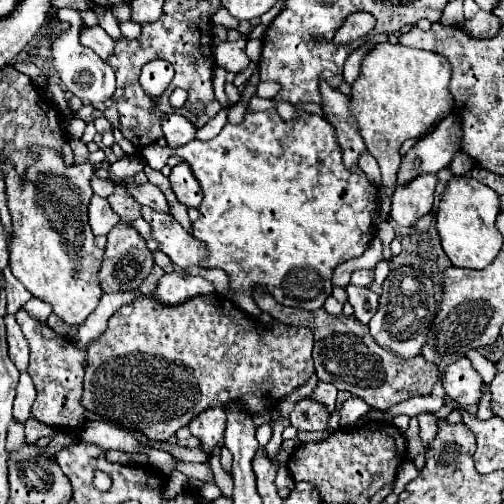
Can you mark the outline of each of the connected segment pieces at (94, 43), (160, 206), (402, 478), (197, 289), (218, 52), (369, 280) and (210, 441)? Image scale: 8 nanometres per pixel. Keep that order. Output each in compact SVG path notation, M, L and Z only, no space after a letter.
M101 26L83 28L81 30L81 44L91 48L101 60L107 60L113 54L113 48L115 48L115 40L111 40Z
M127 182L127 186L129 186L129 192L133 194L133 198L135 198L139 204L149 206L149 208L153 208L153 210L157 210L157 212L169 212L169 204L167 204L163 192L161 192L157 186L153 186L153 184L135 186L135 184L131 184L131 182Z
M404 461L399 467L397 473L397 478L394 482L394 487L392 490L392 493L394 494L400 494L405 489L405 485L419 475L419 471L415 467L413 461Z
M173 272L173 274L165 274L159 280L159 288L155 290L153 298L163 304L181 304L193 296L211 294L211 292L213 292L213 284L203 280L201 276L185 278L179 272Z
M239 38L237 42L223 42L215 48L215 62L217 66L225 68L227 72L233 72L233 74L239 74L243 72L247 66L249 66L249 56L245 54L245 46L247 46L247 40L245 38Z
M355 270L351 274L351 282L355 286L369 286L369 284L373 284L373 280L375 280L375 272L373 270Z
M209 408L201 412L201 416L193 418L193 422L189 424L189 430L193 436L201 440L199 448L211 456L225 436L225 426L227 426L225 412L221 412L221 408Z

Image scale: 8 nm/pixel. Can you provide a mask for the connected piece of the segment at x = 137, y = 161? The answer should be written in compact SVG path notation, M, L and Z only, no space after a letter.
M125 156L123 160L117 160L115 164L111 164L109 168L109 180L113 182L123 182L127 178L133 178L137 172L143 170L143 158L141 156Z

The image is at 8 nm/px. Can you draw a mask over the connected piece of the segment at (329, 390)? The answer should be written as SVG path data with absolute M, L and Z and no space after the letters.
M319 382L313 398L321 400L325 406L333 406L335 404L335 398L337 398L337 388L333 384L327 384L327 382Z

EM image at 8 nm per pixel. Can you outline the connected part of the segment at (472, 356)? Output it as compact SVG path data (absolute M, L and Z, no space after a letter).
M469 350L466 354L473 363L474 368L479 372L483 382L490 384L497 373L497 369L494 363L488 361L484 356L477 350Z

